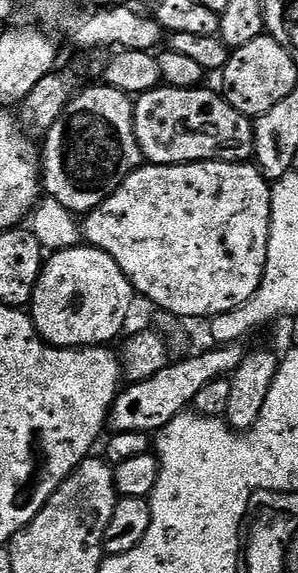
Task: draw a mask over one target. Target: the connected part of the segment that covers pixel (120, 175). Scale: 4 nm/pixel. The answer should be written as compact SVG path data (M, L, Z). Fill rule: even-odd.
M99 84L99 86L89 87L88 90L80 89L78 93L76 93L75 97L72 98L71 103L61 112L61 116L53 124L53 128L45 135L41 142L41 186L50 198L57 200L65 209L70 210L72 214L76 216L85 216L90 210L101 205L132 172L144 165L145 159L141 152L141 148L137 144L137 136L135 135L135 129L133 128L134 111L135 108L132 95L113 86Z

